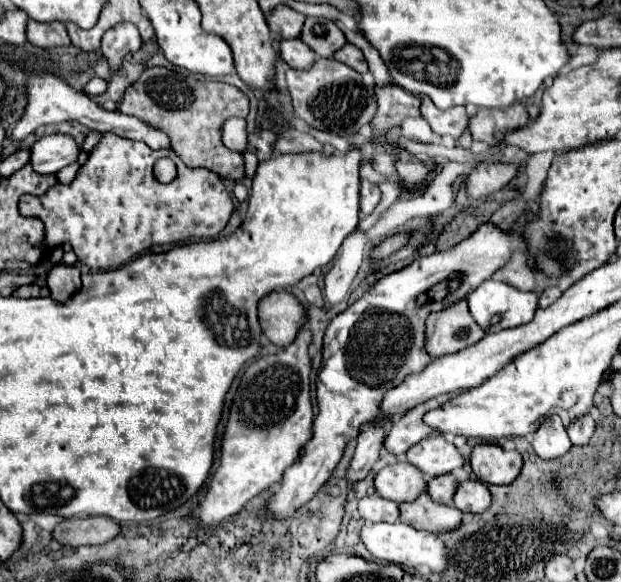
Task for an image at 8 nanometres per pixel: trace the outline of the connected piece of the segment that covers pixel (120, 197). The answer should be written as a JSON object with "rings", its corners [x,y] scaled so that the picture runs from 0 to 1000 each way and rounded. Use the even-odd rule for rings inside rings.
{"rings":[[[166,229],[156,253],[143,263],[137,284],[127,287],[121,308],[111,318],[85,318],[72,335],[39,333],[31,342],[31,366],[43,373],[60,373],[72,387],[72,418],[76,424],[95,424],[105,414],[118,421],[124,445],[147,462],[182,462],[224,438],[227,431],[246,421],[291,418],[304,411],[327,411],[353,404],[372,366],[375,345],[346,297],[333,290],[304,290],[275,256],[243,259],[227,242],[205,242],[182,229]],[[272,270],[285,284],[285,304],[275,314],[256,314],[246,304],[246,284],[253,273]]]}

